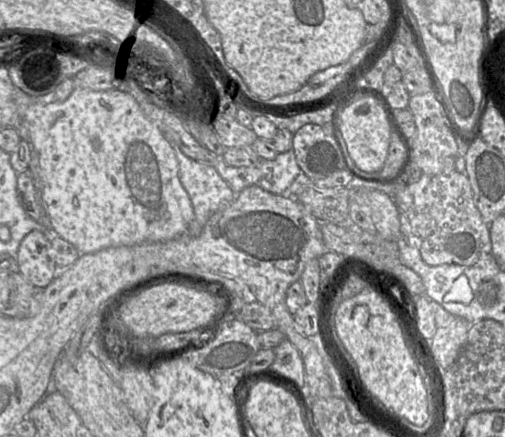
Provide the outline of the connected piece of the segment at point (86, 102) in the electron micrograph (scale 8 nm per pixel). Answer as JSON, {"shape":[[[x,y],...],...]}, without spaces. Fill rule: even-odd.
{"shape":[[[77,88],[62,103],[33,106],[26,113],[23,121],[23,140],[28,140],[31,145],[29,172],[41,192],[52,230],[74,245],[80,254],[94,253],[109,247],[166,241],[181,236],[187,231],[193,218],[193,208],[190,197],[179,179],[179,163],[175,151],[159,129],[143,115],[129,93]]]}

